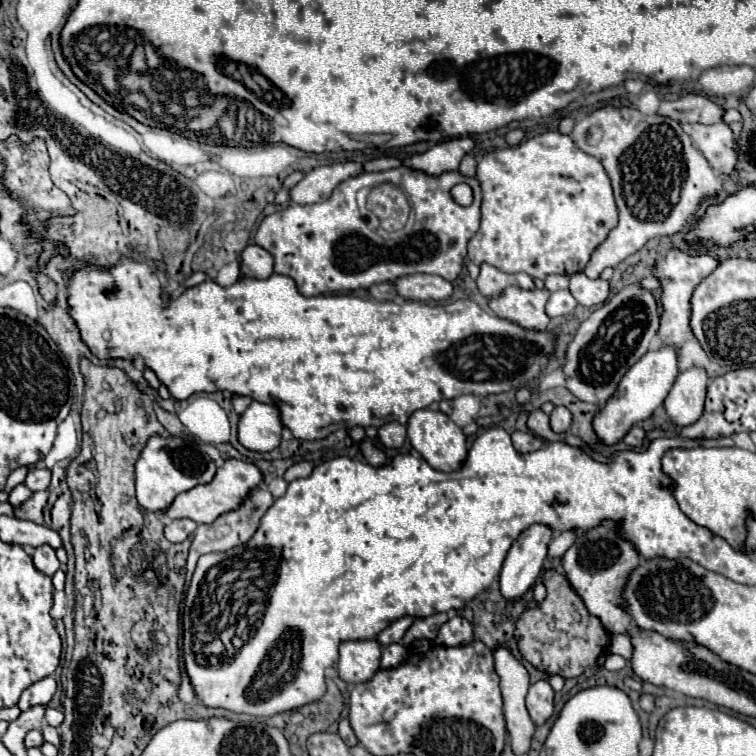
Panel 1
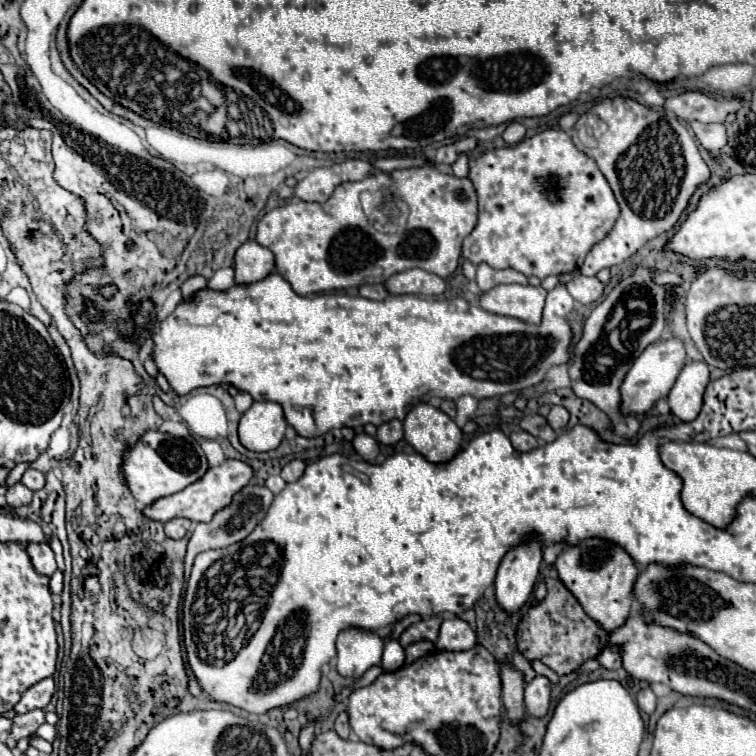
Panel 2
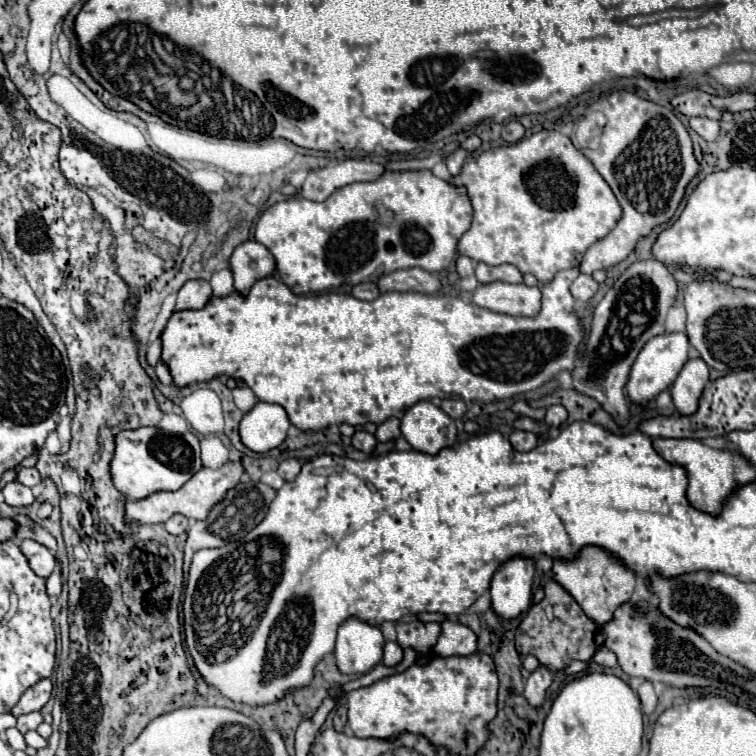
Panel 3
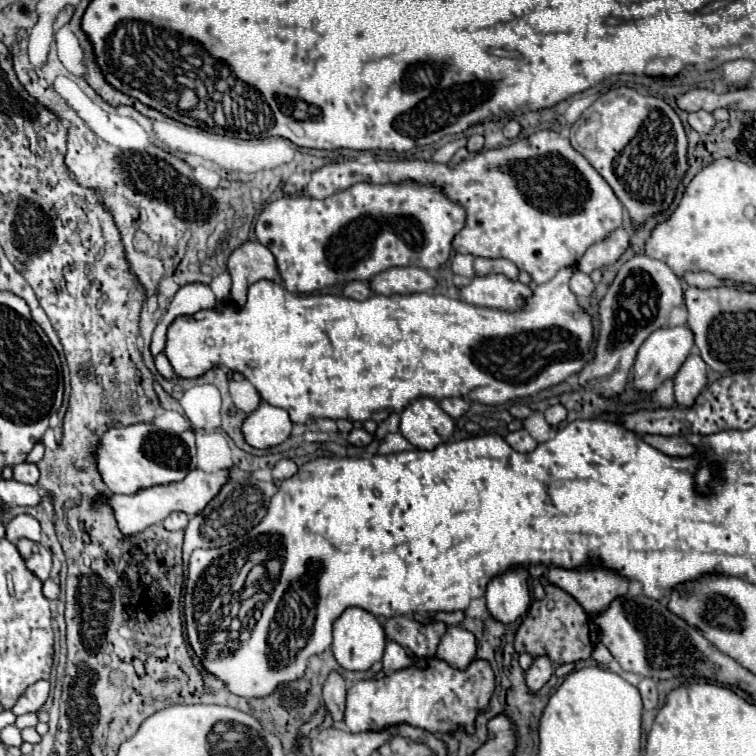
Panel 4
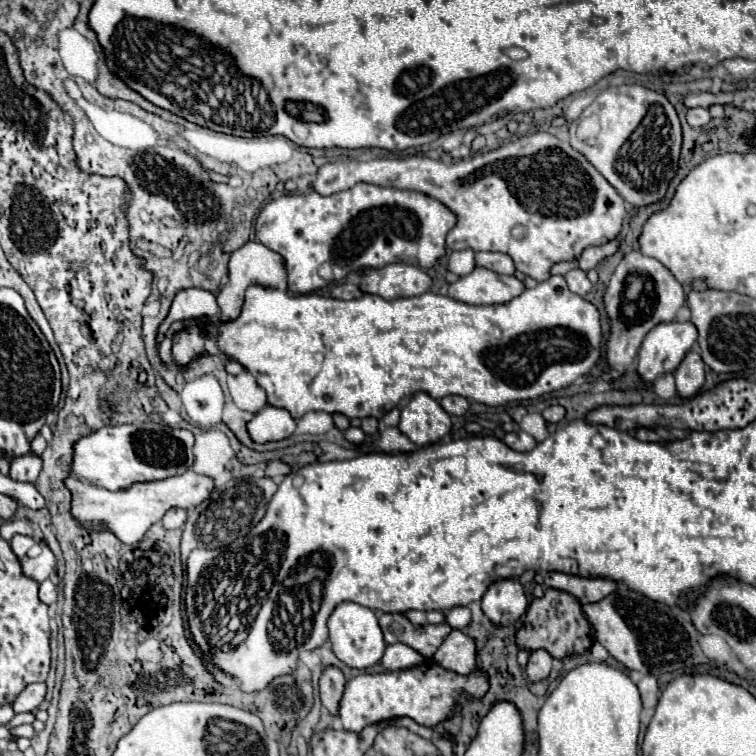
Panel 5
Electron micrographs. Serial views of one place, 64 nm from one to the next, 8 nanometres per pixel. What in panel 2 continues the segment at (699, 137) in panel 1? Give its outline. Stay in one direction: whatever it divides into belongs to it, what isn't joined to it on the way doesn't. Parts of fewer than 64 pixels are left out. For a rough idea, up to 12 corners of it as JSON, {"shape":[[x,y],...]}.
{"shape":[[690,124],[698,142],[718,160],[726,144],[724,124]]}

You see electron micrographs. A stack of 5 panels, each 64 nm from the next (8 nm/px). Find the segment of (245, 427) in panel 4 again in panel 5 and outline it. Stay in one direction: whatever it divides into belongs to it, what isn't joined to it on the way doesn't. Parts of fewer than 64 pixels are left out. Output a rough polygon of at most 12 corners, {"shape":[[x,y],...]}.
{"shape":[[262,408],[248,422],[258,444],[284,440],[296,422],[286,410]]}

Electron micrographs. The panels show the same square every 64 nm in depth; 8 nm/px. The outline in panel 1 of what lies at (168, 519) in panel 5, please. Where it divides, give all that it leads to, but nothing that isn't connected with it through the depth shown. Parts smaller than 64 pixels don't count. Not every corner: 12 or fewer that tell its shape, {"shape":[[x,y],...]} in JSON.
{"shape":[[172,520],[164,526],[170,542],[184,542],[194,530],[192,520]]}

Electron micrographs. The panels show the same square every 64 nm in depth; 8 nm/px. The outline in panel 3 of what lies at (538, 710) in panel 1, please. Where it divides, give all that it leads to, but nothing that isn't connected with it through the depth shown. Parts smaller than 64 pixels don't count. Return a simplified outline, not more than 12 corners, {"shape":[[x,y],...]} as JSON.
{"shape":[[540,666],[524,684],[524,698],[540,708],[552,684],[552,672]]}

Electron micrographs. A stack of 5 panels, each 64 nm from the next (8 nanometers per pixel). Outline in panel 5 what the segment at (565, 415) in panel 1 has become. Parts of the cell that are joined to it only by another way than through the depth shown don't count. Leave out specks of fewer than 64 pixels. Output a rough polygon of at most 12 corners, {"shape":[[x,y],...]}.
{"shape":[[548,406],[542,416],[546,422],[558,424],[566,410],[562,406]]}

